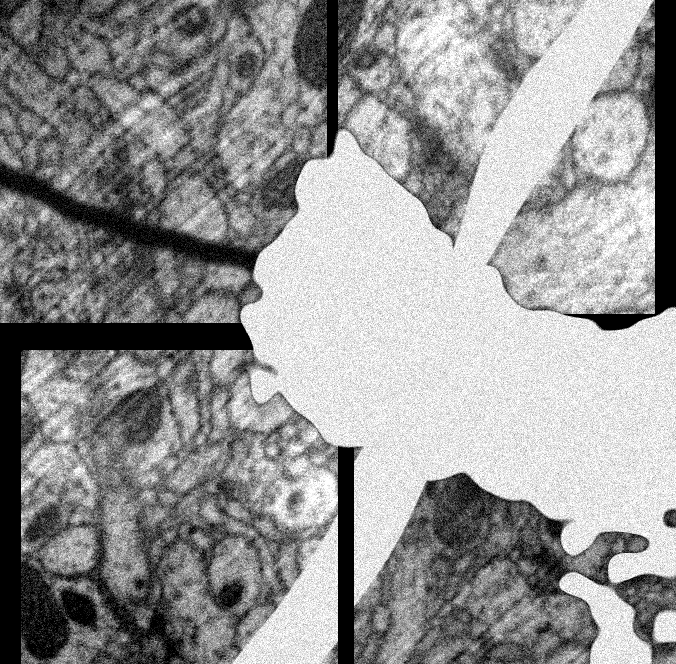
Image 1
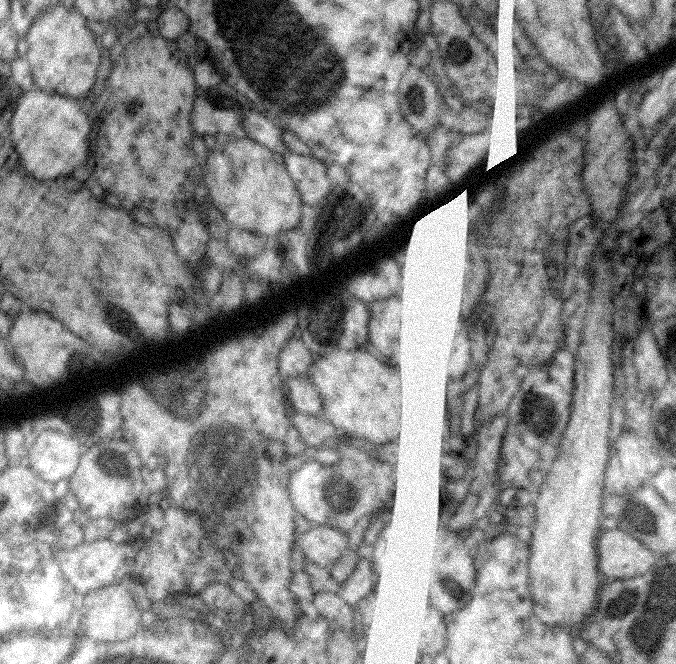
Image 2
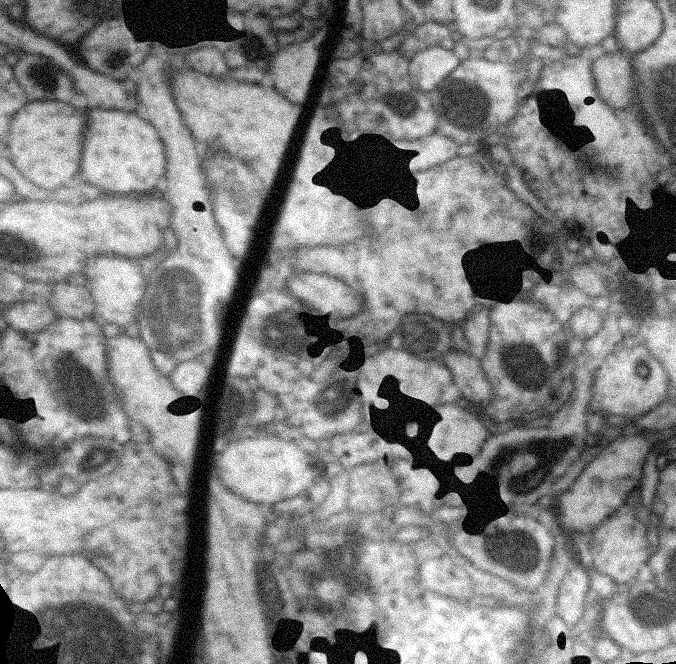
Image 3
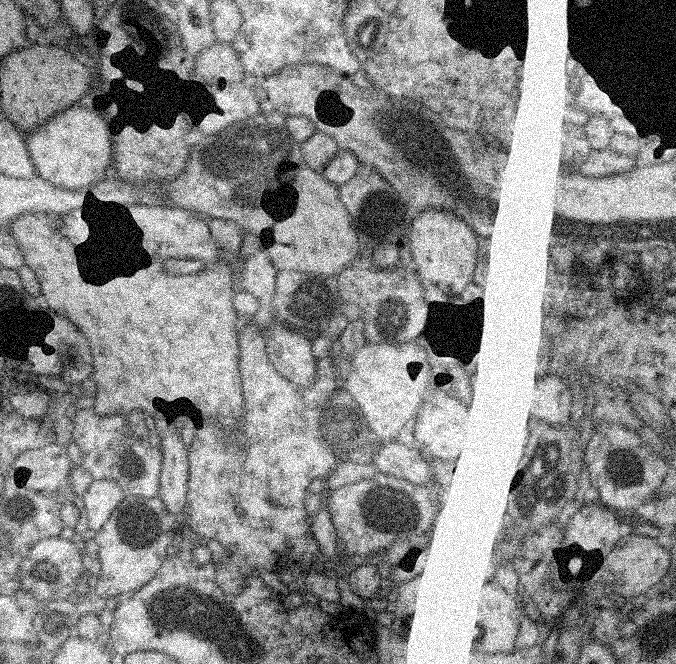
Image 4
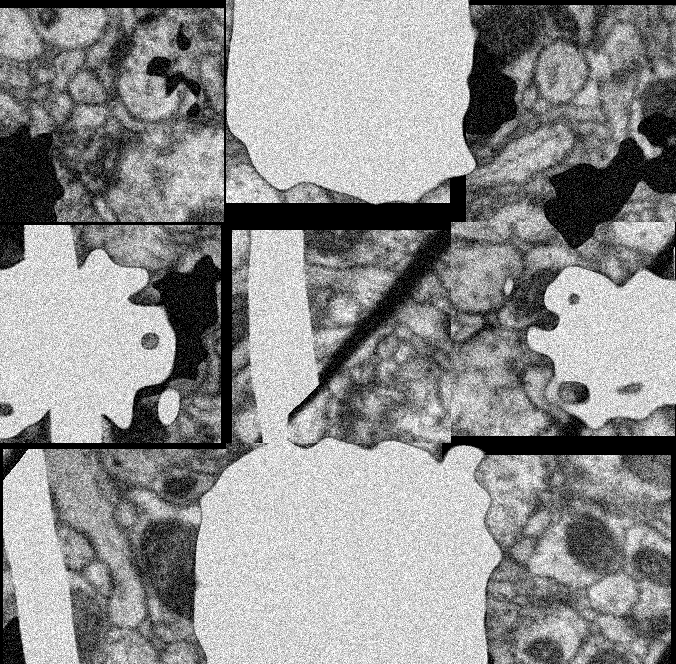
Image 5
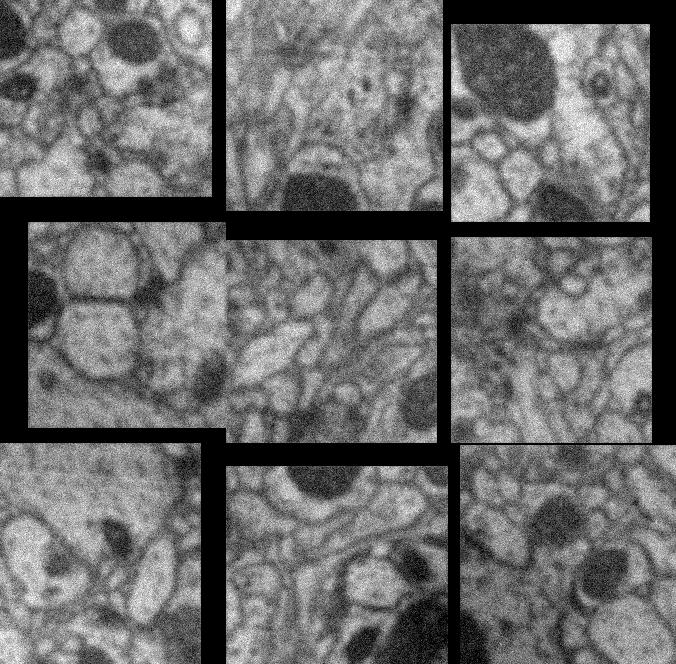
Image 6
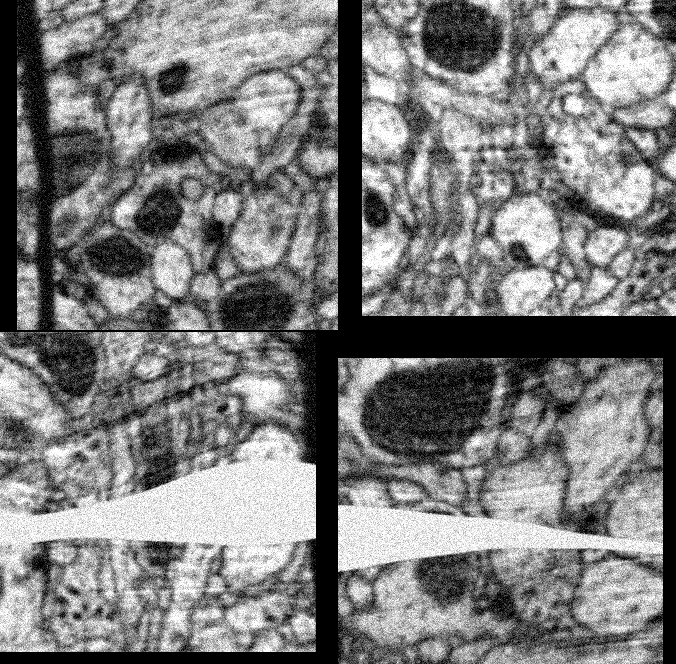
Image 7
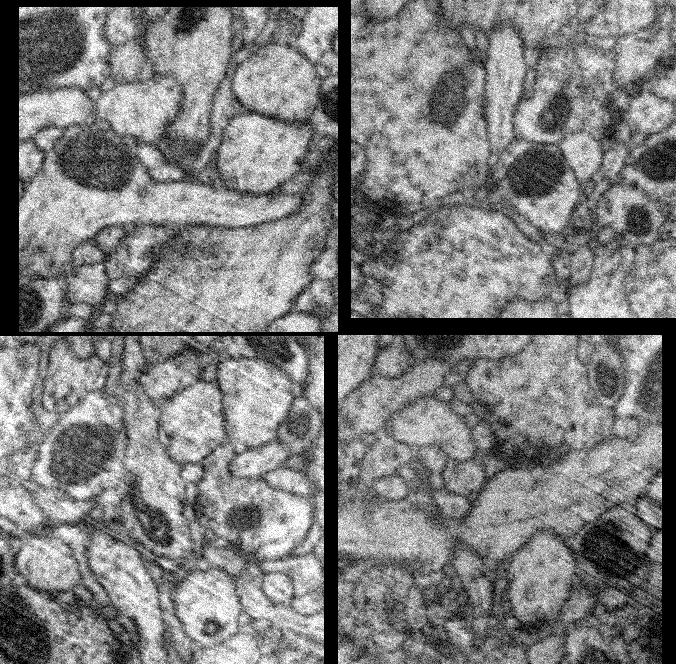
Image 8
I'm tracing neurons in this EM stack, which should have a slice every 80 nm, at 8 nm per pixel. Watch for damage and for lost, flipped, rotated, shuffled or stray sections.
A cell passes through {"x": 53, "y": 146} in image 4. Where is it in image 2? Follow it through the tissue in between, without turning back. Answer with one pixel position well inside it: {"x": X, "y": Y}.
{"x": 50, "y": 134}

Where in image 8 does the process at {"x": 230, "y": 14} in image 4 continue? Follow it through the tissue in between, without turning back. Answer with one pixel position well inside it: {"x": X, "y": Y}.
{"x": 123, "y": 25}

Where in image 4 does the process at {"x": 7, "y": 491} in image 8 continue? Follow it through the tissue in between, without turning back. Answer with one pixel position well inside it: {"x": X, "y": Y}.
{"x": 672, "y": 510}

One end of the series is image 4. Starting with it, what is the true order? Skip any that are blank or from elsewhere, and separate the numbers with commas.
4, 3, 8, 5, 7, 6, 1, 2

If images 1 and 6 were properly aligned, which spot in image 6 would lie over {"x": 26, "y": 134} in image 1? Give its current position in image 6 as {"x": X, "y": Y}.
{"x": 363, "y": 377}

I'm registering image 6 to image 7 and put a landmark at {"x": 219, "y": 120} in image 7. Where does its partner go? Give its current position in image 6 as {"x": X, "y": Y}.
{"x": 69, "y": 575}

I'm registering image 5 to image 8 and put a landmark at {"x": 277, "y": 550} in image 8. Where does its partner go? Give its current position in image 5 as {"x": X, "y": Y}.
{"x": 120, "y": 82}

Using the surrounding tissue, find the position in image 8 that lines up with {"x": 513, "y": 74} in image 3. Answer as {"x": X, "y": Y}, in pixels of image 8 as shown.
{"x": 553, "y": 230}

